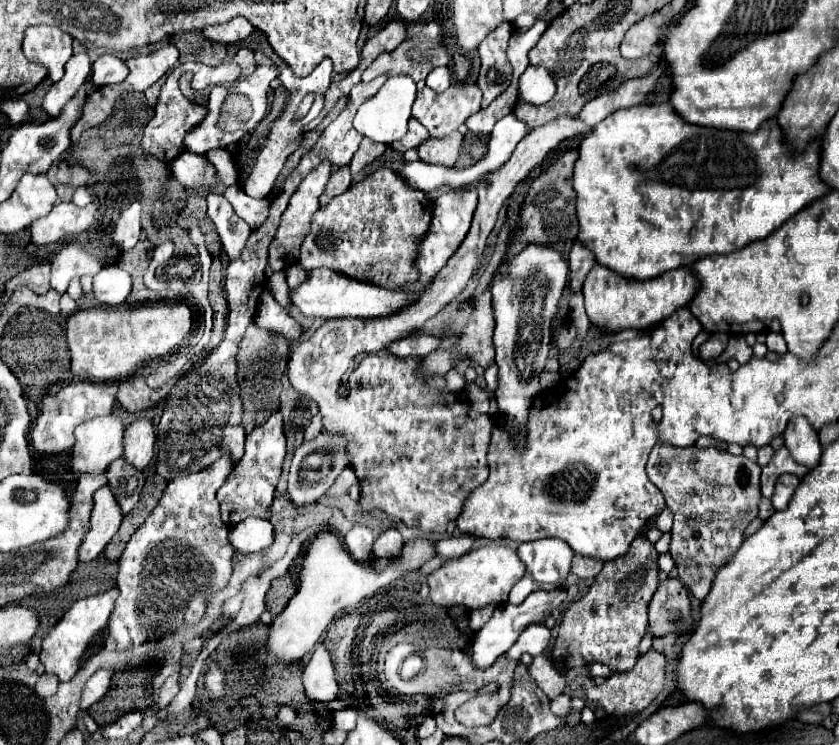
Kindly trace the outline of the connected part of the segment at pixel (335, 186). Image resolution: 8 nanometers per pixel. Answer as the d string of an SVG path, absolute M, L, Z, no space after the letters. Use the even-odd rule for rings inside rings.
M349 166L337 168L337 170L331 174L329 182L327 182L327 188L325 188L325 192L321 194L321 198L319 198L319 204L321 204L321 206L329 204L329 200L331 200L333 196L337 196L337 194L345 192L349 186L351 186L351 172L349 172Z

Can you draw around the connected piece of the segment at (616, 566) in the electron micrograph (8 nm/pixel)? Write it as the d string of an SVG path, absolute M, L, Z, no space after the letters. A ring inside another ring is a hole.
M637 536L631 542L631 548L623 558L615 558L615 560L605 562L603 570L595 578L589 592L579 602L573 602L567 608L567 612L563 616L563 622L559 626L555 648L553 648L553 664L559 670L569 670L573 666L587 666L591 662L605 664L613 672L631 670L633 664L639 658L639 642L647 632L647 624L649 624L647 622L647 606L649 606L651 596L655 594L657 586L659 586L657 574L659 574L657 552L655 552L653 544L649 540L645 540L643 536Z

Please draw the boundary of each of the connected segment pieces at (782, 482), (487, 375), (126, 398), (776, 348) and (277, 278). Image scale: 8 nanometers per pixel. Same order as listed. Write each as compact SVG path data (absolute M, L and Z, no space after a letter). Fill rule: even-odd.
M783 474L779 476L777 484L775 484L775 494L771 496L771 502L775 506L775 510L785 510L795 488L799 486L799 478L795 474Z
M496 363L491 364L491 366L489 366L485 372L484 372L484 378L486 381L486 385L487 388L489 388L489 390L494 393L497 389L498 386L498 367L496 365Z
M131 376L119 382L117 402L127 412L141 412L141 410L155 406L159 400L163 400L167 392L169 392L167 388L153 390L149 386L141 386L141 376Z
M769 332L765 344L767 344L767 348L771 352L777 352L777 354L785 354L787 352L787 344L785 344L785 340L783 340L783 336L779 332Z
M285 271L274 272L272 276L269 277L267 285L272 291L275 300L283 306L286 310L291 307L291 301L289 300L289 288L286 283Z

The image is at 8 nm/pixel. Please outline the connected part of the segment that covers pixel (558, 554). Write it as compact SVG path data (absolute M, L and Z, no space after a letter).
M533 540L525 542L517 550L519 558L525 562L525 576L511 588L509 602L521 604L535 590L555 590L561 588L569 576L573 550L563 540Z

